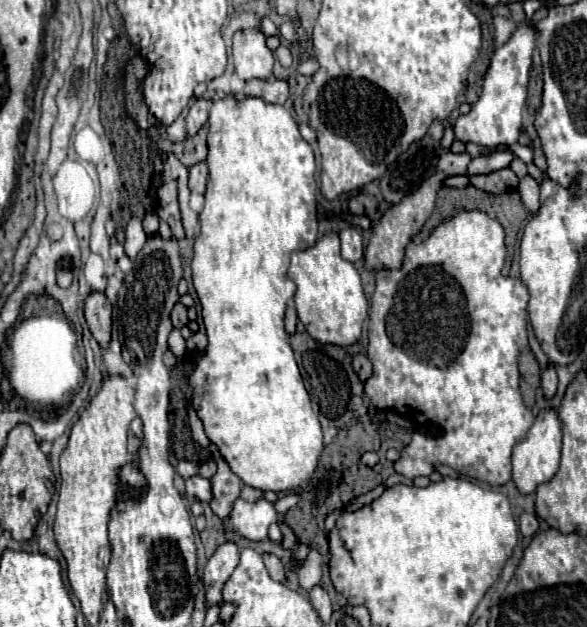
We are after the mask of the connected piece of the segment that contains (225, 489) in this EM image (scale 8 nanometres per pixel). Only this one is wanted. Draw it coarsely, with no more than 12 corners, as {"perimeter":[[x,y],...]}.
{"perimeter":[[216,445],[207,449],[218,463],[210,509],[226,519],[242,481],[232,473]]}

